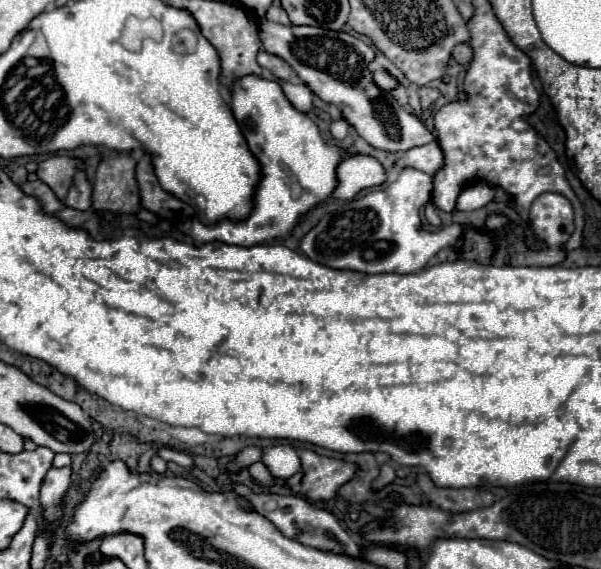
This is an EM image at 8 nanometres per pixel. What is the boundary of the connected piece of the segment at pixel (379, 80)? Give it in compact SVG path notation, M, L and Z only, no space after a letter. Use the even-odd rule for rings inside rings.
M376 70L376 72L372 72L372 78L374 78L374 84L380 88L380 90L384 90L384 92L392 92L392 90L396 90L396 86L400 84L390 72L386 72L386 70Z

